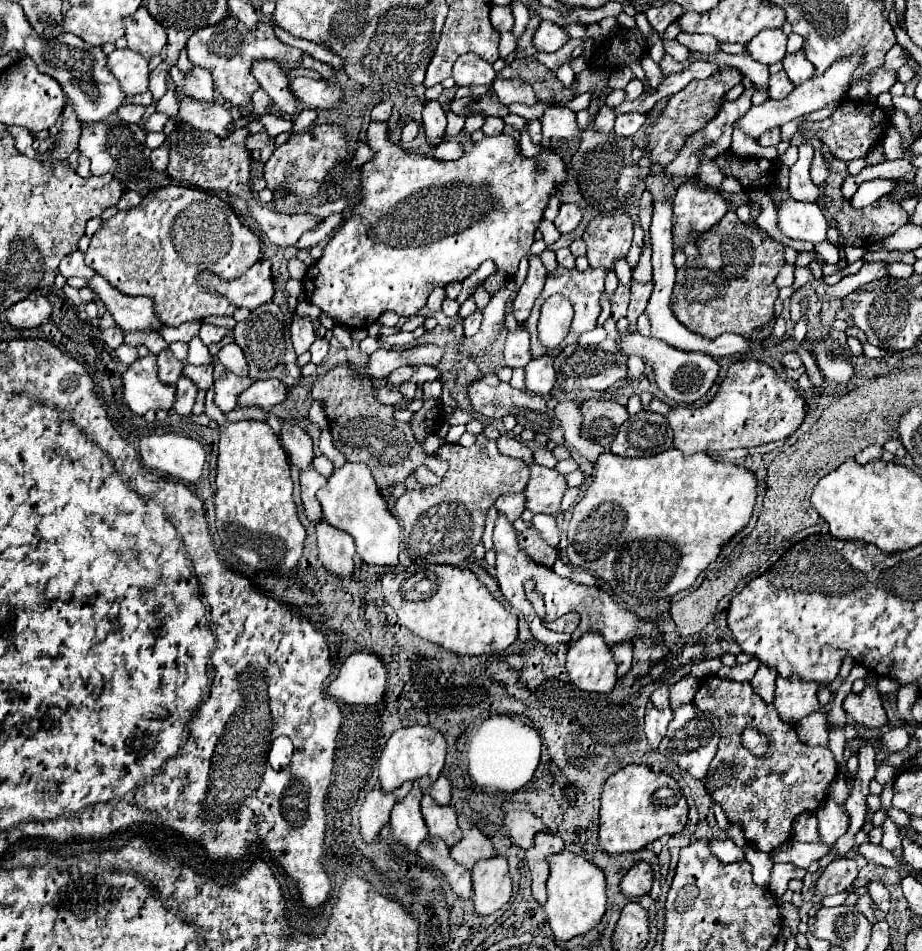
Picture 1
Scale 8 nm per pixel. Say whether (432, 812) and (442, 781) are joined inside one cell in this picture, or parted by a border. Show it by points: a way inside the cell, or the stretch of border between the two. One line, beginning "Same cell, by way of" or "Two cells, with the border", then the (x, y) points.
Two cells, with the border (424, 793), (429, 794), (430, 797), (433, 797), (437, 801), (437, 804), (440, 804), (441, 806), (449, 805)

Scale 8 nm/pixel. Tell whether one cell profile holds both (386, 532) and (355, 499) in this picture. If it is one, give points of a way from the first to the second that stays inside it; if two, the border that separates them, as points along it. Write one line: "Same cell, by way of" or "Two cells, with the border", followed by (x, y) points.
Same cell, by way of (366, 516)

